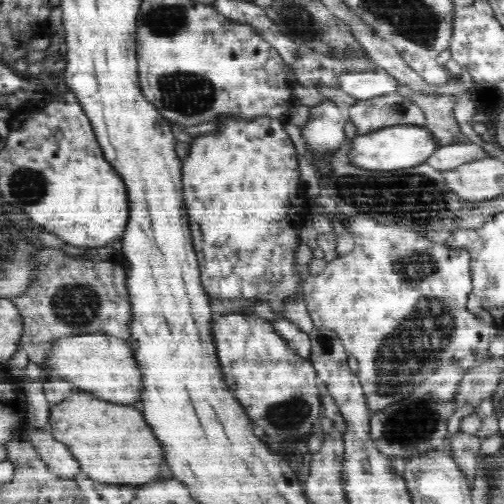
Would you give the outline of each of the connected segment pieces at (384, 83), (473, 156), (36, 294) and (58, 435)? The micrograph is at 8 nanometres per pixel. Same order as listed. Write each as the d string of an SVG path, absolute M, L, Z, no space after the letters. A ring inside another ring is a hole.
M382 70L380 73L368 71L342 74L340 82L342 92L361 101L394 92L398 90L398 86L402 86L394 77L390 77L386 70Z
M467 141L463 144L438 147L435 154L432 154L426 163L430 168L442 173L444 170L454 170L464 162L474 162L482 158L488 158L487 153Z
M42 248L40 253L36 254L37 257L37 278L30 284L29 289L26 290L24 294L20 294L18 297L14 297L11 301L14 306L18 307L20 310L22 322L24 322L24 333L22 333L21 340L19 342L19 348L22 349L28 356L30 362L35 362L38 364L42 370L45 372L45 364L49 360L49 350L52 346L61 340L61 338L70 338L82 336L83 334L92 333L104 333L114 335L116 338L127 339L130 336L130 324L129 322L133 318L132 311L132 300L129 298L129 288L126 287L126 281L129 280L129 266L127 265L126 258L123 257L122 252L118 252L116 258L85 258L82 255L66 255L62 253L60 249L50 250L50 248Z
M74 390L66 400L50 406L49 422L47 432L70 448L82 472L92 480L146 484L158 476L164 462L160 442L144 426L144 416L132 406L118 406L96 398L91 392Z

